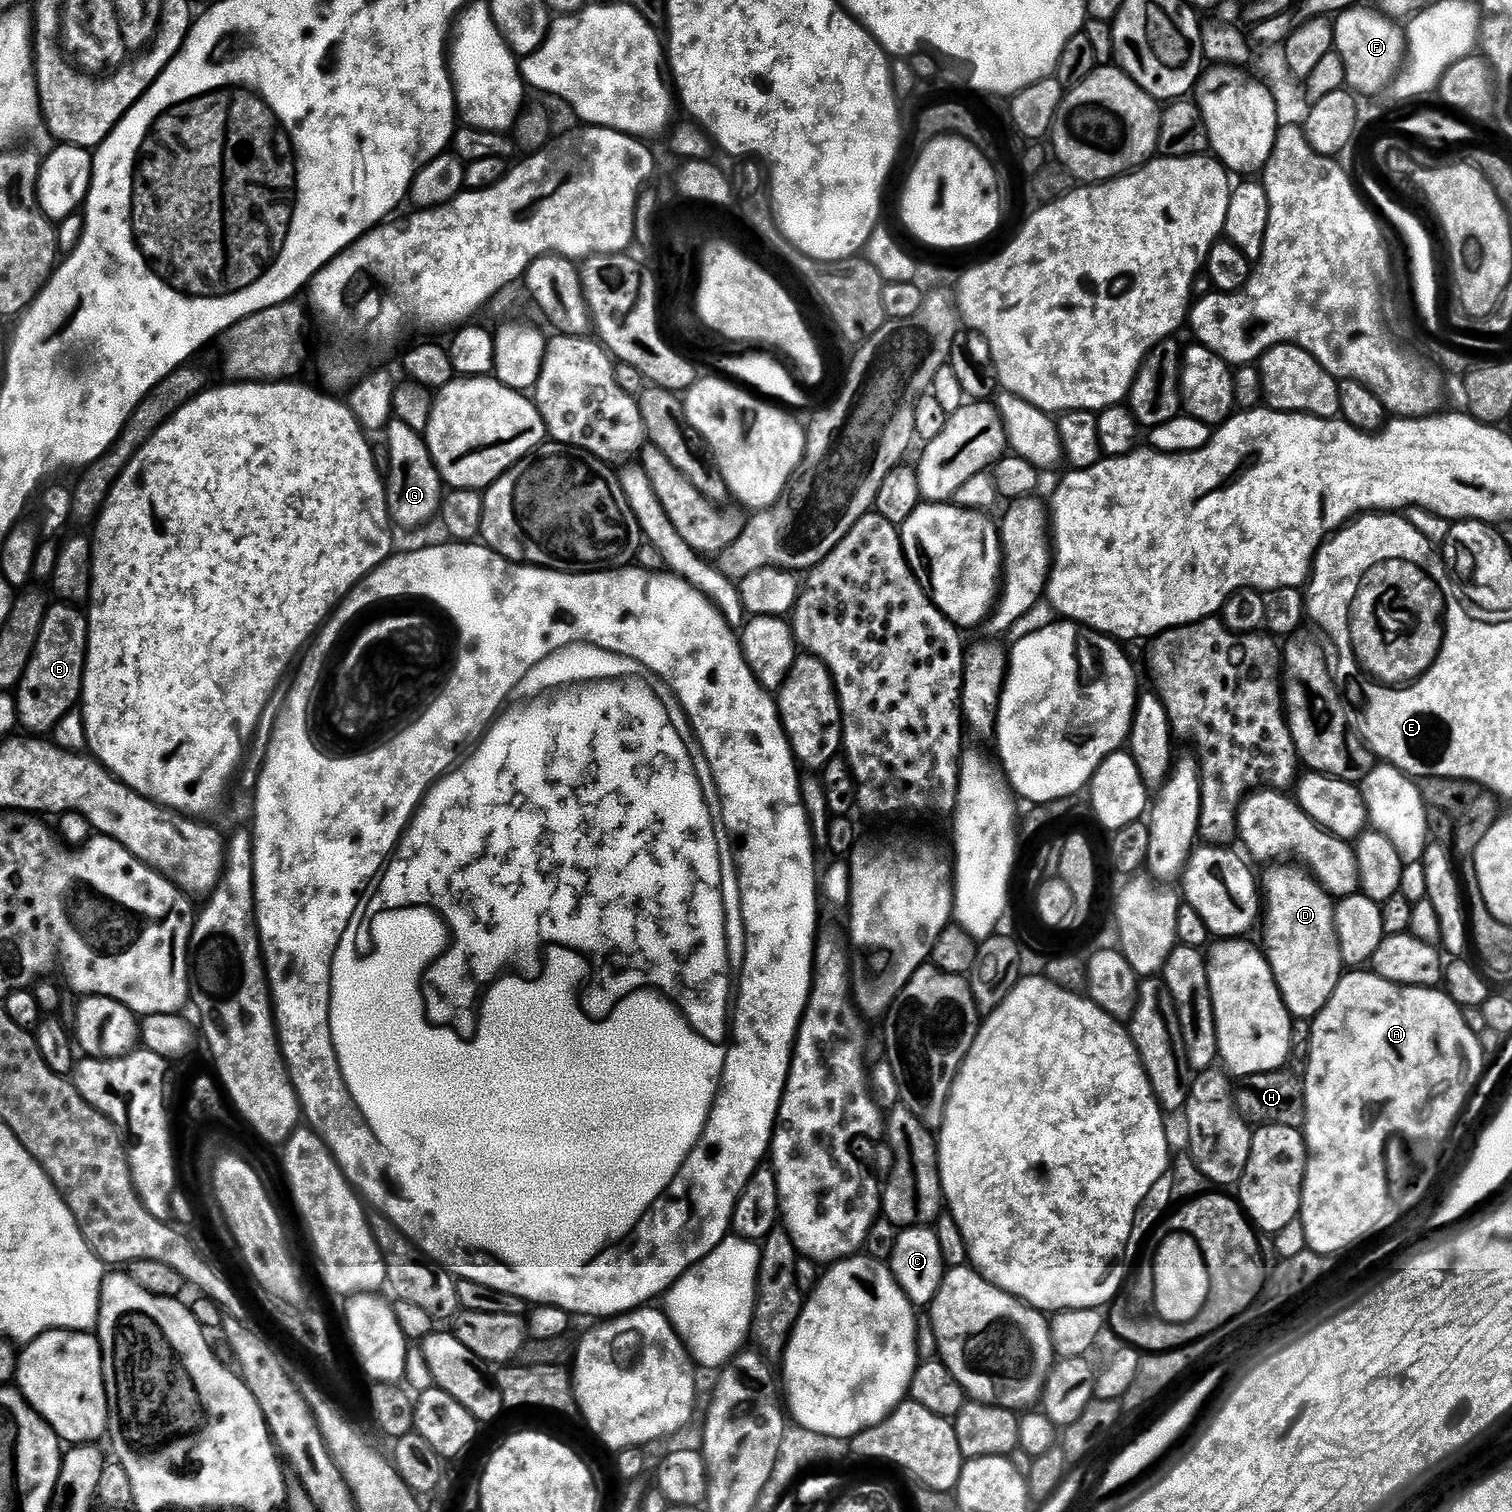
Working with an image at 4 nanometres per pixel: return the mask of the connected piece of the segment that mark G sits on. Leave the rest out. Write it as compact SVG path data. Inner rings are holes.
M393 419L386 429L386 443L390 450L390 472L386 477L388 514L393 525L397 529L420 528L431 520L435 521L446 485L440 479L440 471L430 454L427 439L421 433L410 430L406 422Z

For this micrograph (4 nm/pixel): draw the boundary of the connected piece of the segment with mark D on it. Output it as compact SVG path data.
M1280 862L1262 876L1262 928L1264 924L1263 951L1268 965L1278 982L1278 990L1288 1007L1288 1013L1297 1020L1311 1020L1330 1002L1330 994L1338 986L1340 977L1346 971L1342 950L1338 946L1338 934L1334 926L1336 905L1333 897L1307 867L1295 868L1292 864Z

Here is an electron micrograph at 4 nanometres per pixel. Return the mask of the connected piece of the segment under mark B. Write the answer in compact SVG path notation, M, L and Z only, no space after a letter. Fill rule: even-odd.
M53 603L46 614L46 622L42 622L42 630L38 634L38 642L30 658L30 666L26 666L24 676L14 689L18 724L21 729L28 731L25 733L55 733L62 720L80 704L87 653L87 615L71 603Z

